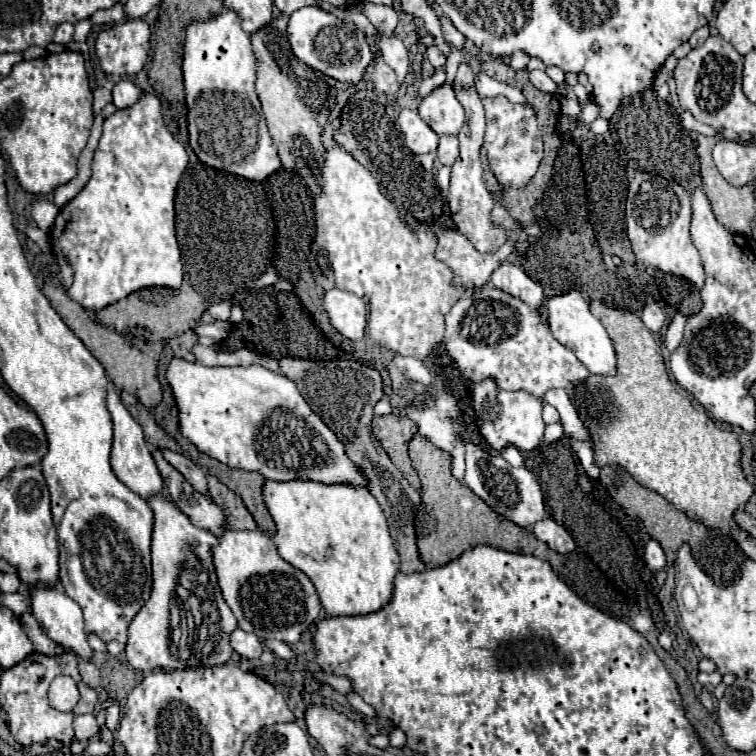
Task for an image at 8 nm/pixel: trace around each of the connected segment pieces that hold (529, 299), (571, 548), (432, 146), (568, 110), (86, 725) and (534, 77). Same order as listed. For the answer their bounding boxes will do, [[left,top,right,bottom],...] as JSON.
[[491,262,545,310],[533,518,575,554],[399,110,439,154],[561,96,581,116],[75,714,99,742],[529,70,557,94]]

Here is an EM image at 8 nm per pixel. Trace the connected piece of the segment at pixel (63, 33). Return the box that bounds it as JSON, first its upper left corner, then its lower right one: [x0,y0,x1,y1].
[53,22,73,46]

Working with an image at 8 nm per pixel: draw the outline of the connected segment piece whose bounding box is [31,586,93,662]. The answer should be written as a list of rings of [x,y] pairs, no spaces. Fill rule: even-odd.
[[[33,588],[31,590],[31,610],[33,616],[37,618],[39,626],[43,628],[43,632],[55,640],[57,644],[61,644],[63,648],[69,648],[71,652],[75,652],[79,658],[83,660],[93,660],[93,650],[87,644],[87,634],[85,634],[85,624],[83,624],[83,612],[79,608],[79,604],[75,600],[71,600],[69,596],[65,596],[65,592],[59,592],[55,588]]]

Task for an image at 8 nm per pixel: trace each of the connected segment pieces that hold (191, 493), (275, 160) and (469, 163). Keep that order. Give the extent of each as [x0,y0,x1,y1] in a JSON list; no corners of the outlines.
[[153,448,225,536],[183,10,281,180],[449,64,507,252]]

